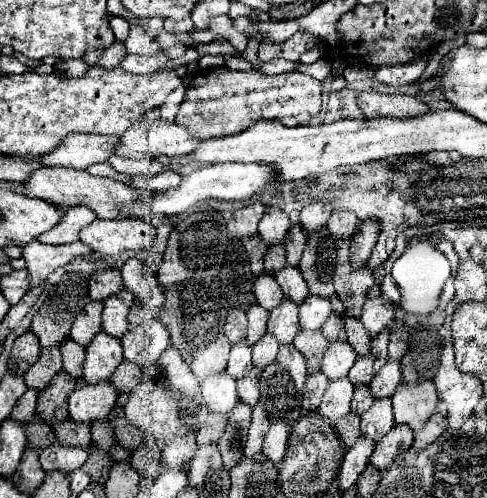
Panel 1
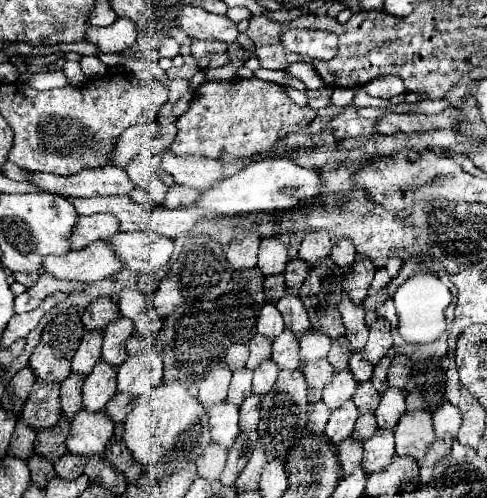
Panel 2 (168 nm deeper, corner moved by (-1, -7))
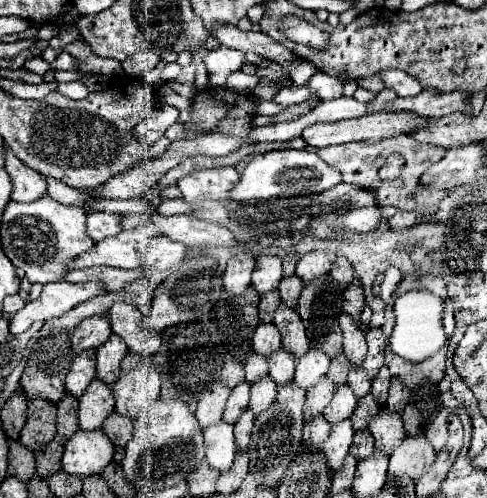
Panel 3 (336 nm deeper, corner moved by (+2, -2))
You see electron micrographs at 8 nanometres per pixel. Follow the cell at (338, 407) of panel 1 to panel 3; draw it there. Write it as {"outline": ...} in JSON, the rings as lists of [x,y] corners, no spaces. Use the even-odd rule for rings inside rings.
{"outline":[[[342,420],[342,422],[332,426],[330,438],[326,440],[326,446],[322,450],[326,460],[328,460],[328,466],[332,468],[332,472],[340,470],[344,458],[348,456],[348,450],[350,450],[350,444],[352,444],[352,436],[354,436],[354,430],[350,426],[350,420]]]}

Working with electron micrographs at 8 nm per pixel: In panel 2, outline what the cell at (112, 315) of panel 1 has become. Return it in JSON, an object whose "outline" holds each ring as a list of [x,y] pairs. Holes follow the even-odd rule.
{"outline":[[[117,317],[113,323],[109,323],[109,327],[105,327],[105,333],[103,333],[101,359],[119,367],[127,359],[125,341],[131,333],[133,333],[133,323],[129,323],[129,319],[125,317]]]}

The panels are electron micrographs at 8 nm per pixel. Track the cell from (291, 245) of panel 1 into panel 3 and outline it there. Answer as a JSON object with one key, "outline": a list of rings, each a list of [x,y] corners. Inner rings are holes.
{"outline":[[[298,276],[282,278],[282,282],[280,282],[280,286],[278,286],[282,304],[286,304],[286,306],[290,306],[290,308],[296,308],[296,302],[298,302],[298,298],[300,298],[302,286],[304,286],[304,284],[298,280]]]}

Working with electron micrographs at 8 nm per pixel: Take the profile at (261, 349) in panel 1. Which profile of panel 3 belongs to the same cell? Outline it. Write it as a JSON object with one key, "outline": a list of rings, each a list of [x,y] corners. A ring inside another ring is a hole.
{"outline":[[[264,376],[250,390],[248,410],[254,410],[254,416],[258,416],[260,412],[264,412],[264,410],[270,408],[270,404],[274,402],[274,398],[276,398],[276,384],[272,382],[270,376]]]}

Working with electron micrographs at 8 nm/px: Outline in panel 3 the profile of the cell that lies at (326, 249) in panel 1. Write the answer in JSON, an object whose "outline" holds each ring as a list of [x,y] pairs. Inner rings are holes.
{"outline":[[[328,276],[316,278],[312,284],[304,286],[296,310],[304,322],[306,336],[310,338],[310,346],[322,350],[328,358],[334,360],[342,352],[342,332],[338,324],[338,316],[342,314],[342,288],[336,282],[332,282]]]}

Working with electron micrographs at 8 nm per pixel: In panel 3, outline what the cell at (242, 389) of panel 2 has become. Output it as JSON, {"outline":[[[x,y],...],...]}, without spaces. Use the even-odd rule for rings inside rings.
{"outline":[[[242,382],[240,386],[236,386],[232,392],[230,392],[230,398],[228,398],[228,404],[224,408],[224,420],[234,424],[242,412],[246,410],[248,406],[248,394],[250,394],[250,384],[248,382]]]}

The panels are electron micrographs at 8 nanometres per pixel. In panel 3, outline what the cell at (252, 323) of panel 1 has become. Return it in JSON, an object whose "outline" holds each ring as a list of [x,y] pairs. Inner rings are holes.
{"outline":[[[250,354],[246,364],[244,364],[244,370],[246,370],[246,382],[258,382],[258,378],[266,376],[268,370],[266,370],[266,358],[260,356],[260,354]]]}

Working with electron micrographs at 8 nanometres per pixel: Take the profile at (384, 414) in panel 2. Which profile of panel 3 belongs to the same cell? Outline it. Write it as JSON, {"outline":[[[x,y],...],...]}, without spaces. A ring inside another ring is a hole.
{"outline":[[[388,408],[380,410],[380,414],[370,422],[368,430],[374,436],[376,448],[382,450],[386,456],[390,456],[398,448],[398,442],[402,442],[402,438],[406,436],[402,416],[398,412],[390,412]]]}

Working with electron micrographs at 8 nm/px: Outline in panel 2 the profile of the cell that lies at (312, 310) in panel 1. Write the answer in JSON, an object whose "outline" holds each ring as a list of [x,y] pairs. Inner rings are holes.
{"outline":[[[309,329],[309,331],[301,337],[301,359],[303,359],[303,361],[315,361],[315,359],[327,357],[329,345],[331,345],[331,339],[329,339],[327,333],[311,331],[311,329]]]}

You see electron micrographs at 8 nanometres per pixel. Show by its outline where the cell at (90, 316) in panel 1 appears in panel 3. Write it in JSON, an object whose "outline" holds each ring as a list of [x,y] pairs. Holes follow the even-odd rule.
{"outline":[[[86,350],[74,358],[72,370],[66,376],[66,392],[80,398],[88,384],[96,378],[96,350]]]}

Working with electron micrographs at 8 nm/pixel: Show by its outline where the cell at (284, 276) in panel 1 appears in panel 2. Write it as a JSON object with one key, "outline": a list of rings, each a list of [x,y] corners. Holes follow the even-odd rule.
{"outline":[[[289,289],[285,291],[285,295],[277,301],[277,309],[283,315],[285,327],[289,327],[297,337],[301,337],[311,327],[305,305],[301,303],[299,295],[293,295],[293,291],[289,291]]]}

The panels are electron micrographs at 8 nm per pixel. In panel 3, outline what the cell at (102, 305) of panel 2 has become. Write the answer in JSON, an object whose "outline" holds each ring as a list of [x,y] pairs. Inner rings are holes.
{"outline":[[[102,316],[86,318],[74,332],[72,332],[72,350],[76,354],[92,348],[100,348],[106,338],[110,338],[110,322]]]}

